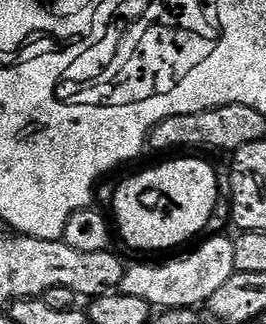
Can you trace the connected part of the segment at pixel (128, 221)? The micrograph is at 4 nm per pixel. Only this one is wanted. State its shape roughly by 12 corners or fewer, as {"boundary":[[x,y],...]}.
{"boundary":[[178,156],[114,194],[134,250],[174,250],[210,222],[218,174]]}

